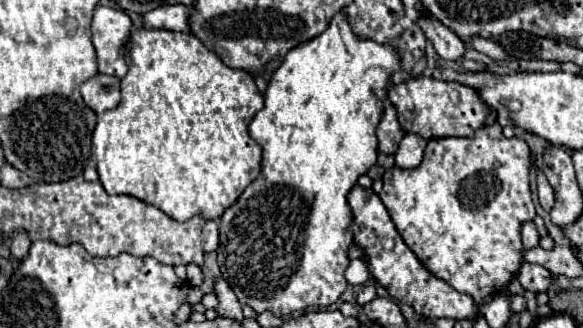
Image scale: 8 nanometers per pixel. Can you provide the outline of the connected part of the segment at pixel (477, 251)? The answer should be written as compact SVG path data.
M494 123L478 129L470 139L428 141L420 167L392 167L384 173L380 199L422 265L482 303L486 295L502 293L520 269L522 225L536 217L528 175L530 147L524 139L506 139L502 127Z

